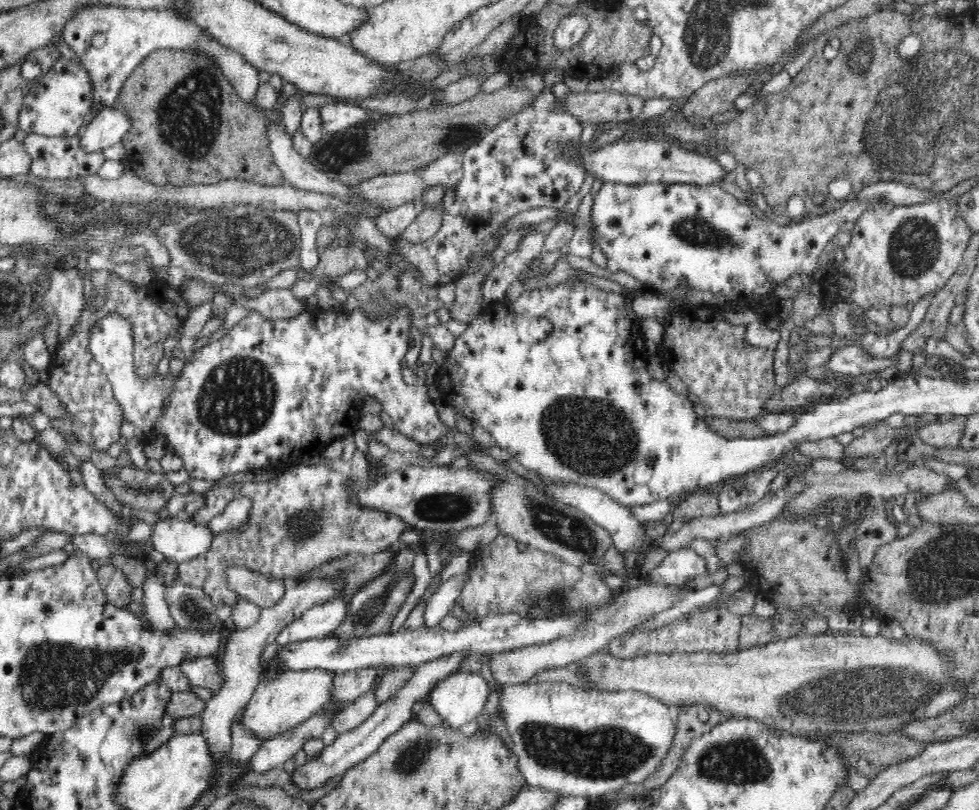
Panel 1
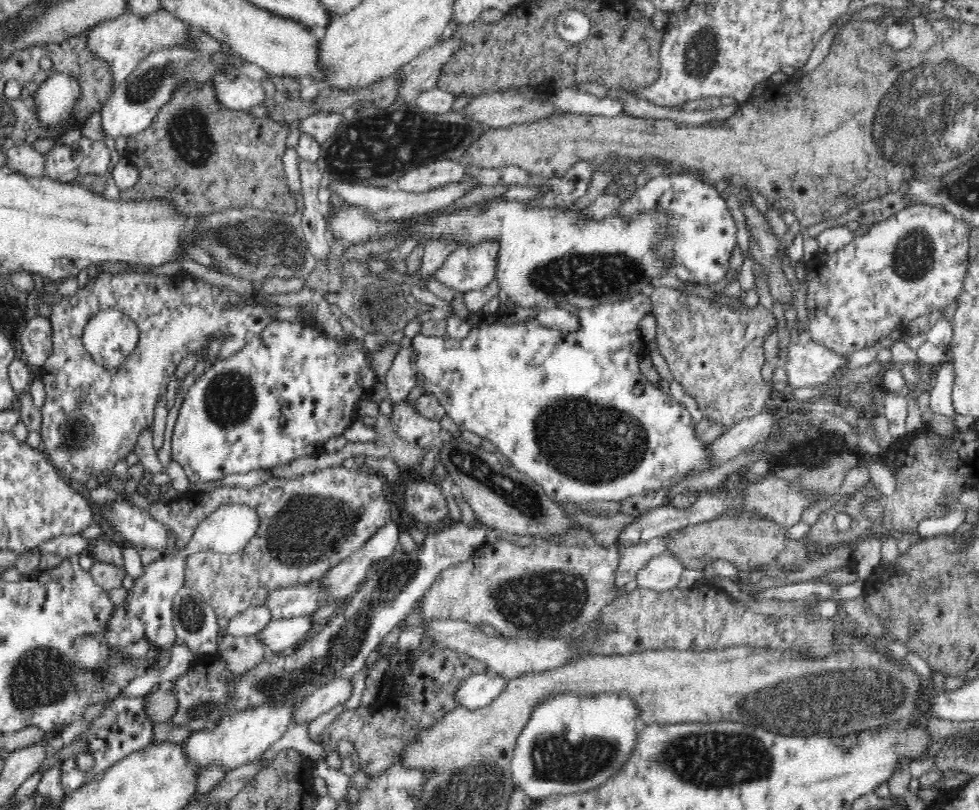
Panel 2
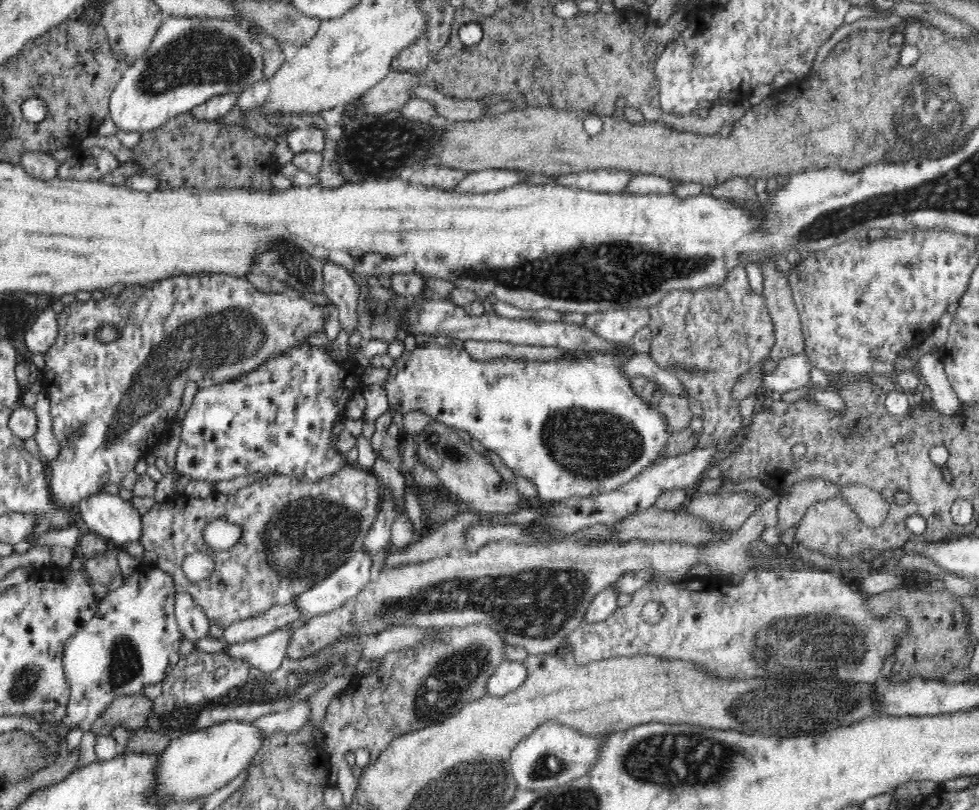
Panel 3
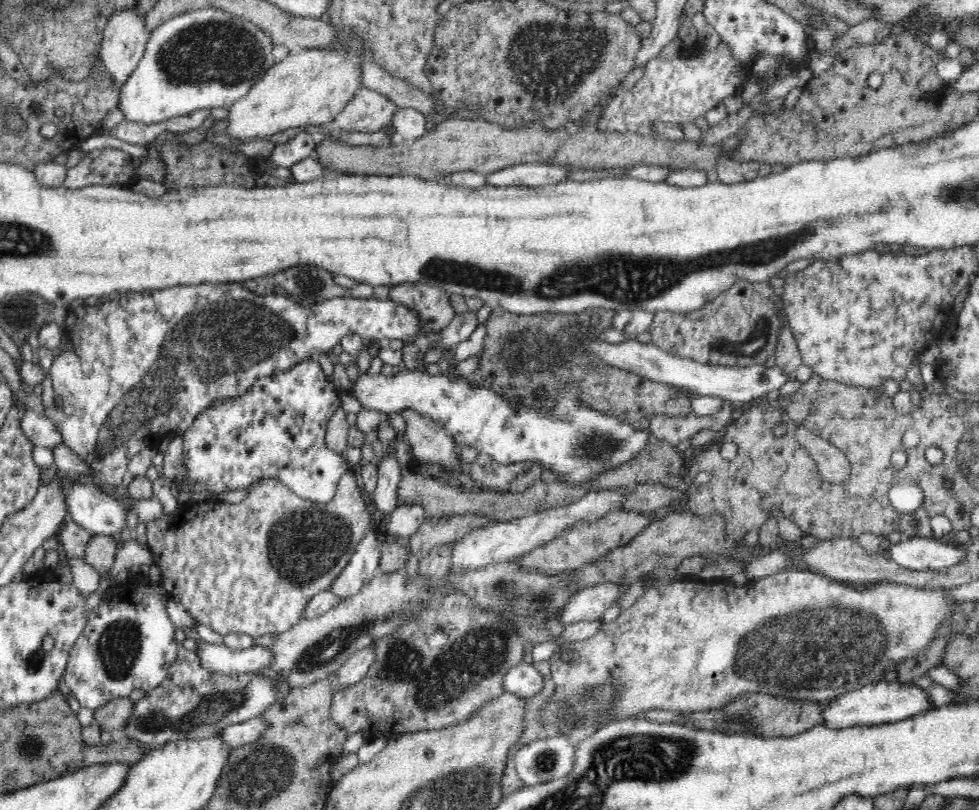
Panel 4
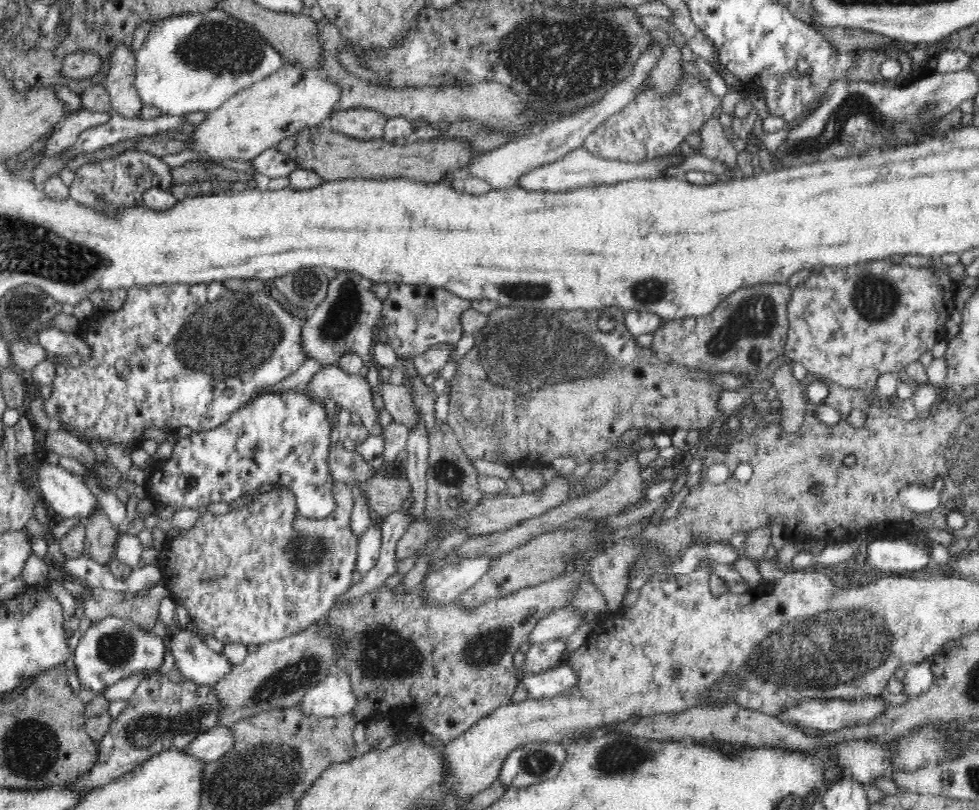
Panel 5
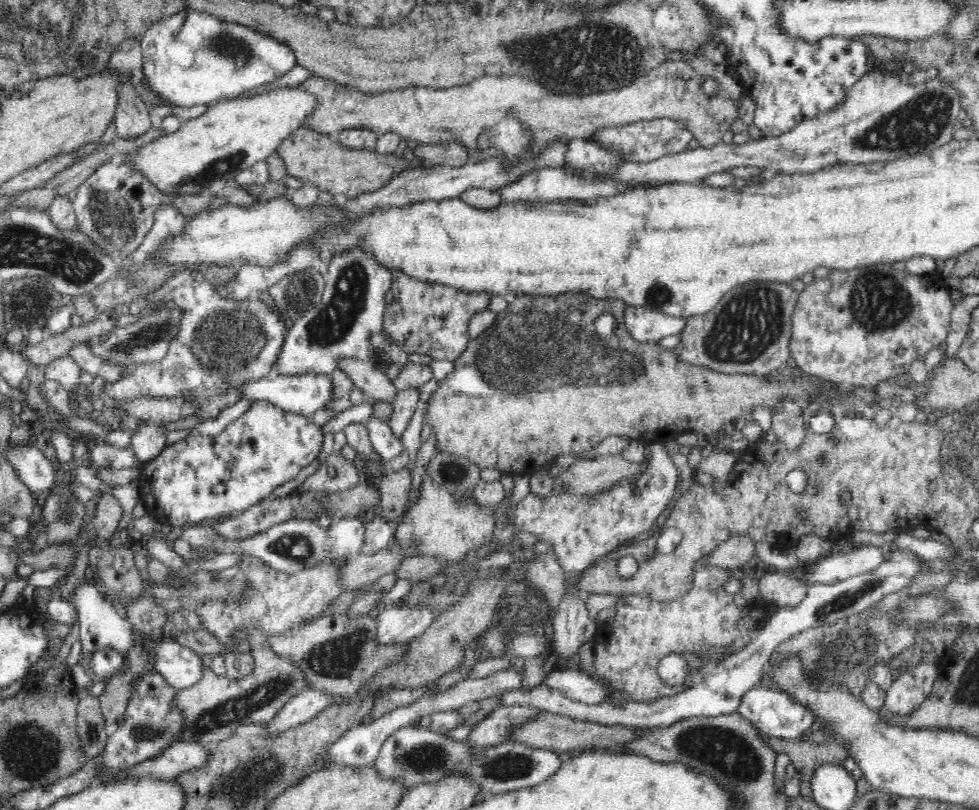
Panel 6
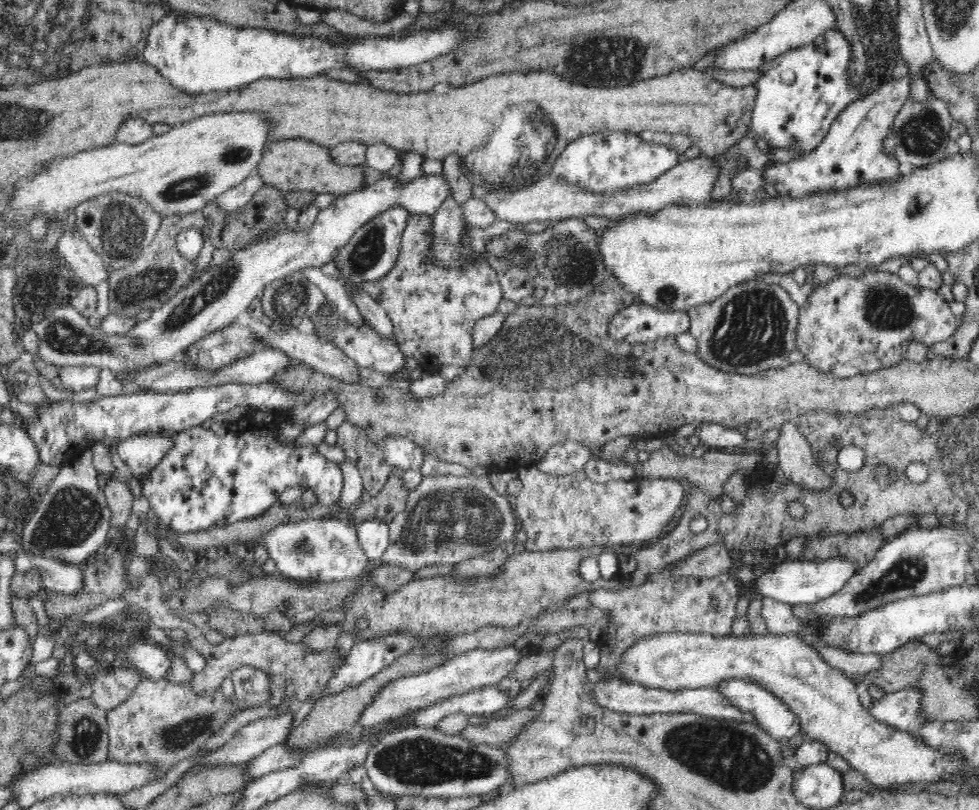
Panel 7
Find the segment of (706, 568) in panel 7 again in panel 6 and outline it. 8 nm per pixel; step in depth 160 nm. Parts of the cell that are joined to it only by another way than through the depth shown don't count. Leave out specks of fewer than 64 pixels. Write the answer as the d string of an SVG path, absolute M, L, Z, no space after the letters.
M737 535L720 543L708 556L714 565L724 572L732 573L750 561L756 550L754 542L744 535Z

